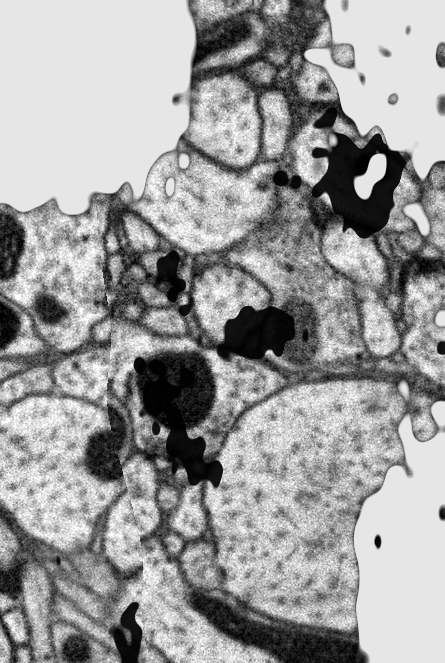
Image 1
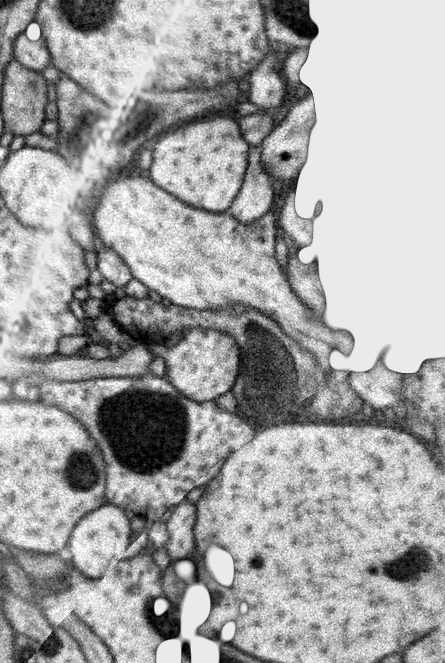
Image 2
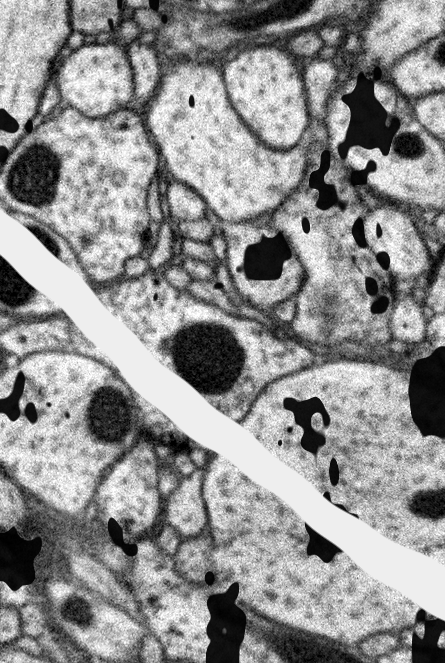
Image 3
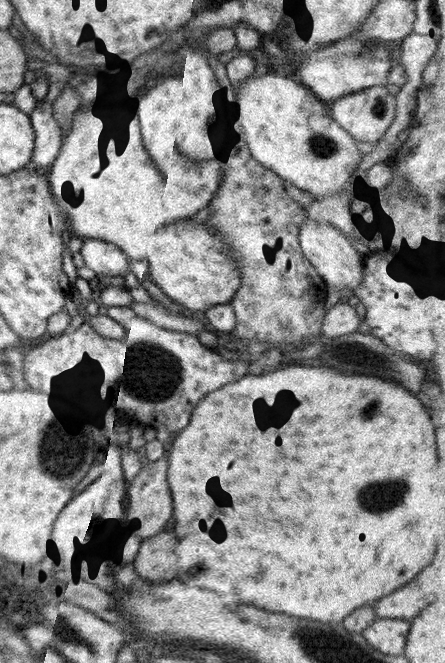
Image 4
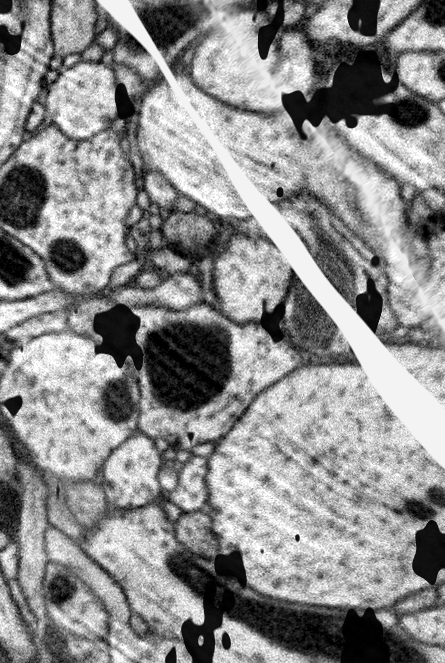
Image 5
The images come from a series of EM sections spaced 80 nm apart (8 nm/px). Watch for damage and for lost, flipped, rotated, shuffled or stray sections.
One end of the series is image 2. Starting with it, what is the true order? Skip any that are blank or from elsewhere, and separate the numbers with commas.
2, 5, 1, 3, 4

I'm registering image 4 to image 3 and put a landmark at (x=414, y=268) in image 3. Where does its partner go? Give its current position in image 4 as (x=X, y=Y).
(x=345, y=269)

